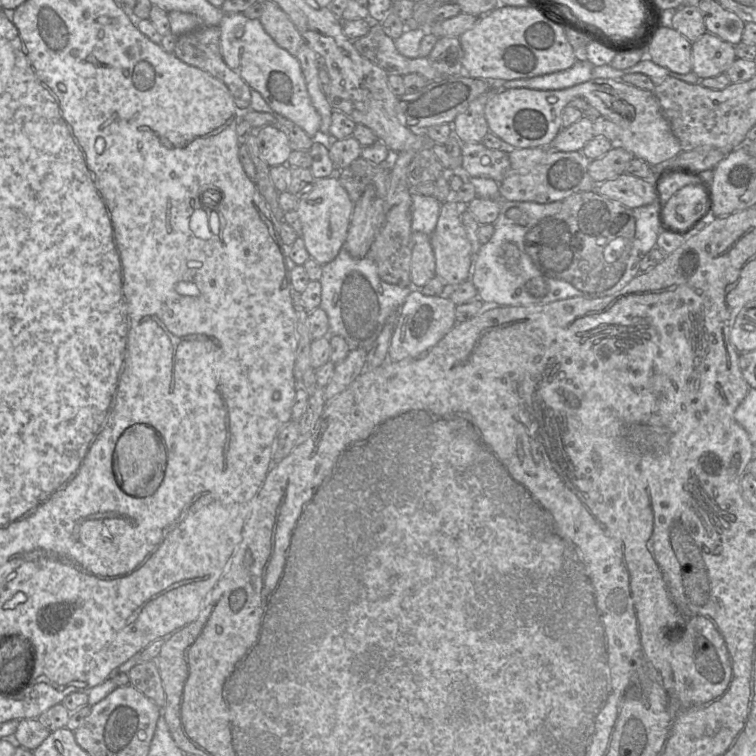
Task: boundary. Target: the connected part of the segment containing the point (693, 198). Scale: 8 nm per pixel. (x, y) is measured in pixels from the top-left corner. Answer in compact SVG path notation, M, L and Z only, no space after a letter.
M700 184L686 185L664 205L662 225L667 230L684 232L704 212L705 205L706 197Z

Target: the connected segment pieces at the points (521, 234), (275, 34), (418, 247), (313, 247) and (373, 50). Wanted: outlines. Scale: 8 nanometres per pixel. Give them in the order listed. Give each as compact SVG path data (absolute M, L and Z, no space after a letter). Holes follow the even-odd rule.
M500 199L500 212L493 223L494 234L492 238L483 244L475 260L470 280L478 291L478 296L485 303L497 303L500 306L542 306L558 300L583 296L595 298L595 294L584 294L570 283L545 277L535 266L530 256L524 252L524 238L528 231L533 228L540 220L559 212L562 201L551 203L536 203L529 201L507 201ZM517 207L528 216L528 222L525 226L516 224L509 219L506 211ZM513 242L520 249L520 274L515 274L508 270L501 263L500 250L505 243Z
M264 1L259 20L267 34L281 48L296 57L304 39L288 15L275 2Z
M412 232L411 248L411 283L415 288L422 288L436 276L436 260L430 236L422 232Z
M337 177L316 179L313 188L298 199L296 212L302 225L302 237L311 258L321 265L334 260L346 241L354 203Z
M381 23L371 27L369 33L354 40L357 51L389 75L405 76L416 73L432 81L439 75L428 57L407 58L395 46L395 40L385 34Z

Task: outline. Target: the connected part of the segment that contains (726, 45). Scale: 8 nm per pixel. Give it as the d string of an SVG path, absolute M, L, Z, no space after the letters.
M706 32L692 43L692 72L706 79L725 73L735 61L735 45Z

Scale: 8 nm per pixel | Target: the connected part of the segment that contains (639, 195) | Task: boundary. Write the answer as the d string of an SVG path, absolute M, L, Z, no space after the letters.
M625 173L598 184L594 190L600 195L618 201L631 209L654 202L651 180Z

